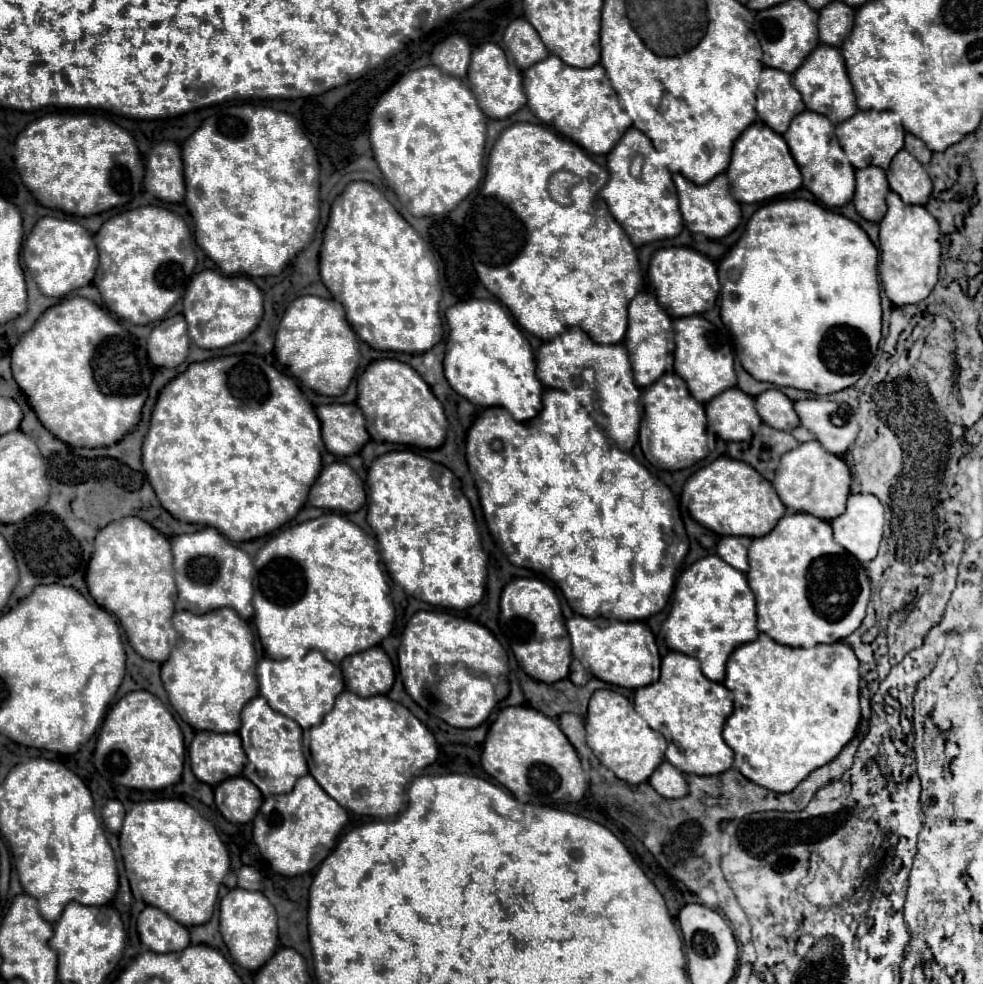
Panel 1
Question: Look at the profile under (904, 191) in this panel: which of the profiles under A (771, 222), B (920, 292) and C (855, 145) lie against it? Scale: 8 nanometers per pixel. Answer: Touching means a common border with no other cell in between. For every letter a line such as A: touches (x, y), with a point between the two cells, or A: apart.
A: apart
B: touches (903, 201)
C: touches (893, 157)

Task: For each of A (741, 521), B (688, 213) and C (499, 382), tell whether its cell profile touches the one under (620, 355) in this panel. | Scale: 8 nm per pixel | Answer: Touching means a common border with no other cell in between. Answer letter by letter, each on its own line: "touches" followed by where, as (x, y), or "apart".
A: apart
B: apart
C: touches (535, 367)

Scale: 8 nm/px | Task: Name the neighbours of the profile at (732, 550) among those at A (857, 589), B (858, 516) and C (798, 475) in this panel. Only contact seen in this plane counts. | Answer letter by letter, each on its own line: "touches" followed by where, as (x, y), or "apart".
A: touches (747, 557)
B: apart
C: apart

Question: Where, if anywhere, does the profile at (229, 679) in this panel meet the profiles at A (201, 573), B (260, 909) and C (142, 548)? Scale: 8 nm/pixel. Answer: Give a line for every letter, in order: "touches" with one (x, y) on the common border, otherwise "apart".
A: touches (213, 609)
B: apart
C: touches (176, 638)

